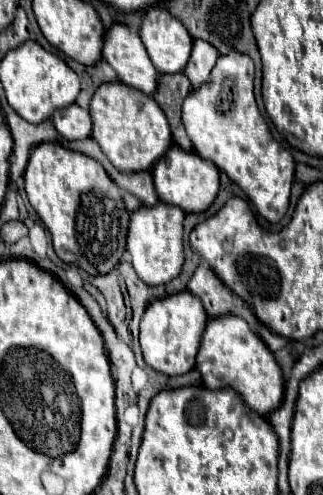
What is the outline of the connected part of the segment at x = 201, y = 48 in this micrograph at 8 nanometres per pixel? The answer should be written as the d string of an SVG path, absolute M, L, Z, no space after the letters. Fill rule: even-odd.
M196 39L192 45L192 57L184 69L186 77L192 81L192 87L200 87L204 81L208 81L210 71L218 59L218 51L204 39Z

